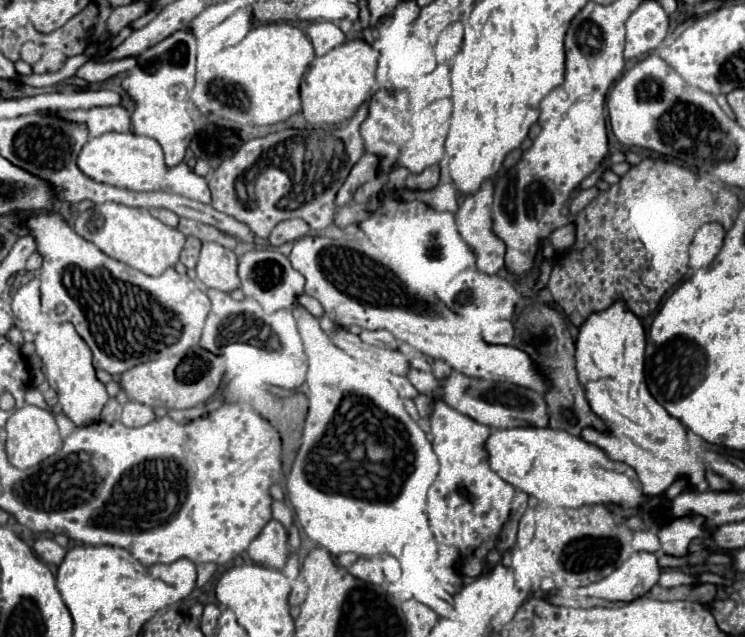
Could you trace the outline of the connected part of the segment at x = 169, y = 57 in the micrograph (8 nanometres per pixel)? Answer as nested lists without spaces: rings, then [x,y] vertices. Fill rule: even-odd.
[[[190,28],[178,30],[162,42],[154,44],[142,52],[136,60],[138,64],[126,74],[122,88],[134,102],[132,110],[132,132],[138,136],[154,138],[166,158],[166,166],[178,166],[184,162],[188,144],[194,136],[194,122],[186,112],[186,98],[190,88],[194,88],[196,74],[196,36]]]

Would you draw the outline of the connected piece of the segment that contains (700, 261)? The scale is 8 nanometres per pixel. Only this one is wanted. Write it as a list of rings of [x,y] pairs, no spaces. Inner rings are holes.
[[[718,222],[712,224],[704,224],[702,228],[698,228],[692,244],[690,244],[690,268],[702,268],[708,266],[716,254],[720,252],[722,244],[724,244],[724,228]]]

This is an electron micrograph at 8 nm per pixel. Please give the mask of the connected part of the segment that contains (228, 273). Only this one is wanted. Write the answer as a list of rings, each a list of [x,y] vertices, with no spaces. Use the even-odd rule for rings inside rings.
[[[204,242],[196,264],[196,274],[206,288],[230,292],[240,286],[236,264],[238,264],[238,258],[232,250],[216,242]]]

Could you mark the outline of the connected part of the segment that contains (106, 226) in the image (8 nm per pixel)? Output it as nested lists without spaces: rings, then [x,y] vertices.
[[[106,202],[80,212],[74,222],[74,230],[88,242],[96,244],[106,256],[120,260],[148,276],[160,276],[166,268],[174,266],[184,246],[184,234],[180,230],[162,224],[146,208],[130,208],[116,202]]]

